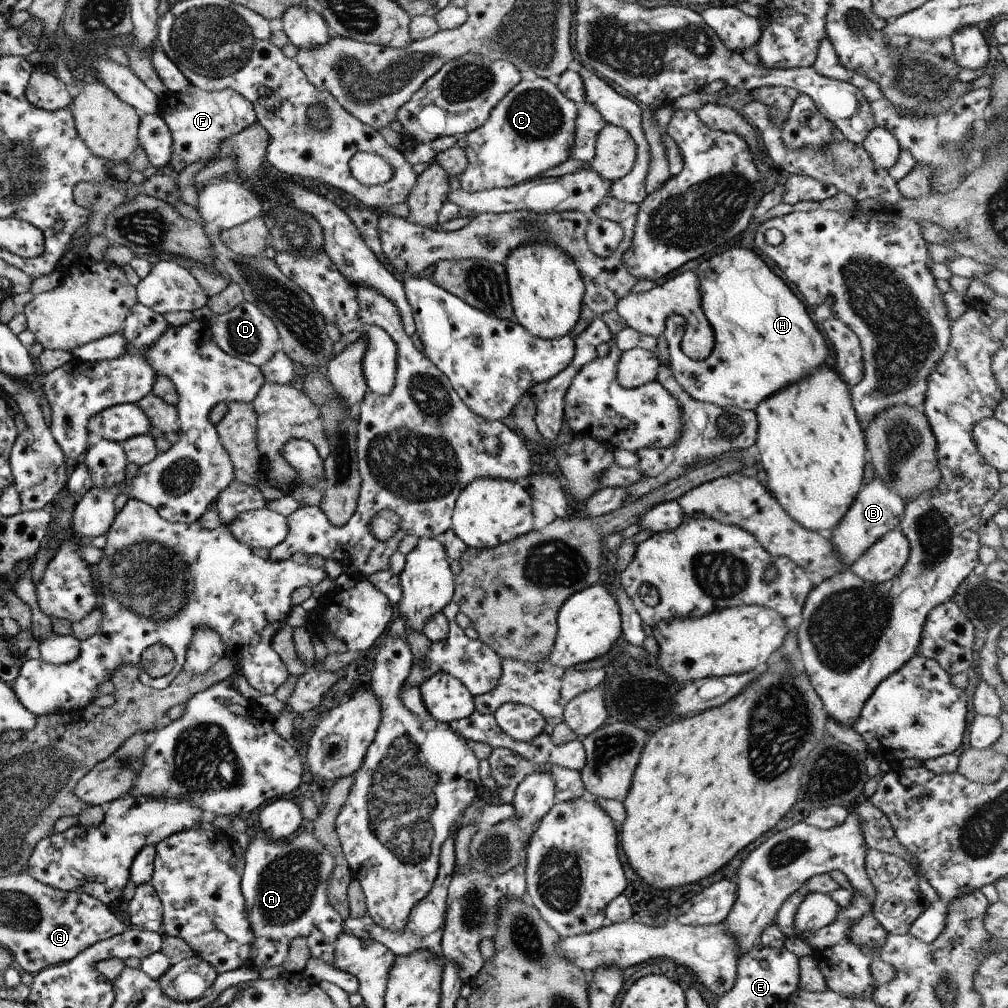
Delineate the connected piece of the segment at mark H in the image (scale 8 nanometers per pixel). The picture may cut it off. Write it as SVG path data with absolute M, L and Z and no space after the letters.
M734 247L712 255L695 270L701 281L701 308L713 331L712 353L702 361L688 358L681 350L681 339L687 328L681 315L671 315L665 321L664 338L668 340L669 368L678 385L691 397L720 407L737 407L756 411L766 398L801 382L818 371L828 358L828 344L816 324L810 319L804 304L756 254L756 250Z

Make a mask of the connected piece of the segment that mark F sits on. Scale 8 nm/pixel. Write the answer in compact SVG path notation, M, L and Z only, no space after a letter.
M192 84L188 93L177 94L167 90L159 102L158 114L173 137L173 156L168 170L177 173L199 161L214 162L215 156L222 152L222 142L257 122L254 106L236 92L230 89L205 92Z

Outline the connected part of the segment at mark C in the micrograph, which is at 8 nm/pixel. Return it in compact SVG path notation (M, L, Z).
M538 77L532 82L522 80L498 102L483 126L464 136L468 141L468 146L464 149L467 166L459 176L461 188L470 193L501 187L511 188L536 179L547 170L568 161L575 144L577 117L576 104L562 94L554 80L543 77Z

